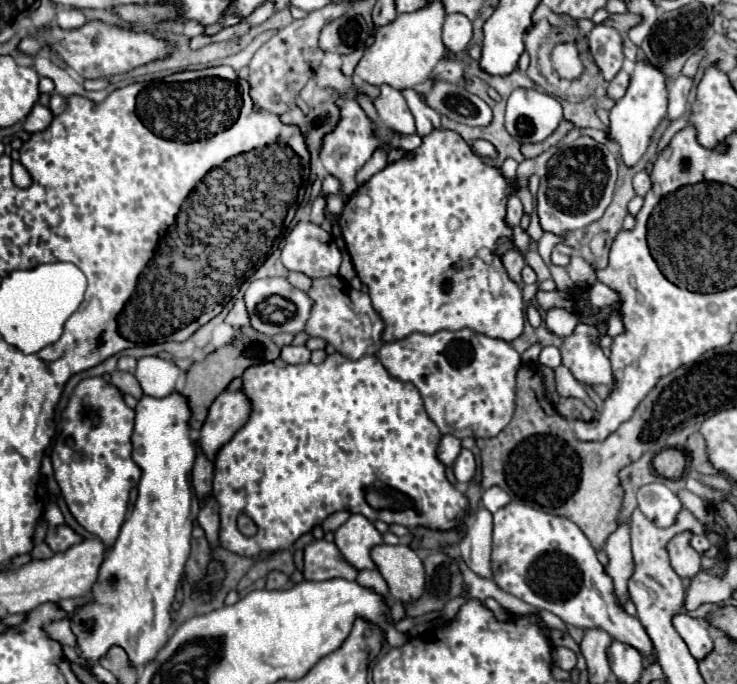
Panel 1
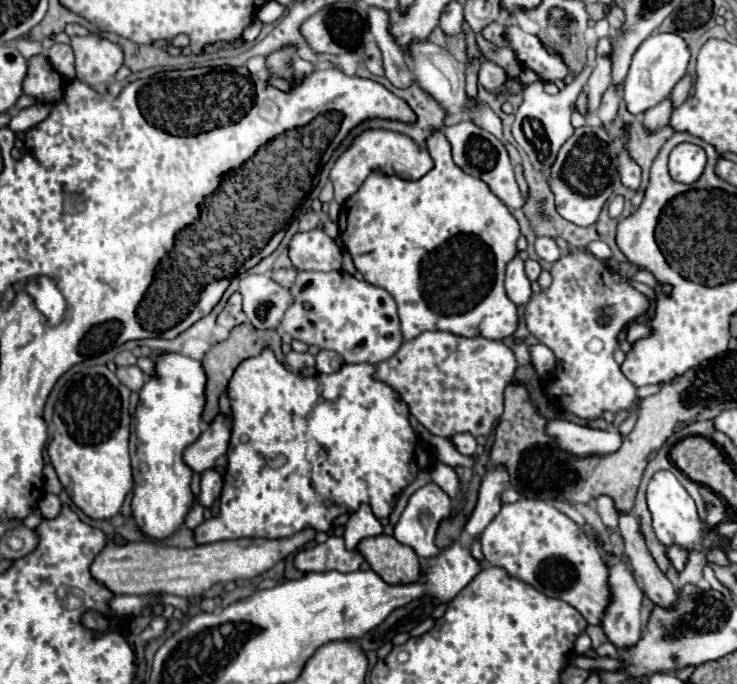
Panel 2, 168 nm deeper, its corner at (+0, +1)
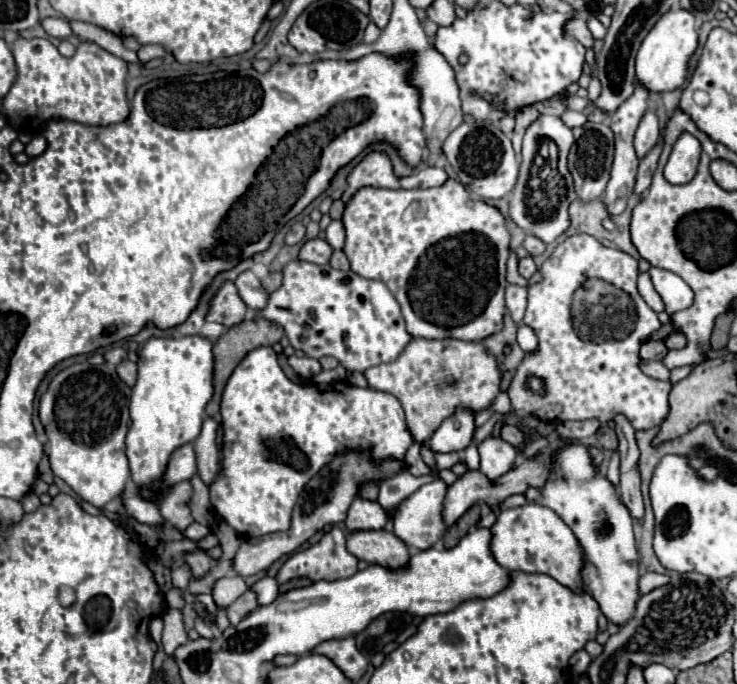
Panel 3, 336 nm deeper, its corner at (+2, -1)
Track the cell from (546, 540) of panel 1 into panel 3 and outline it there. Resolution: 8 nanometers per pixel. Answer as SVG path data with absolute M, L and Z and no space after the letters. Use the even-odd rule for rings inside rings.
M526 502L520 508L502 508L490 532L492 556L502 568L528 574L546 574L562 586L570 586L576 594L582 592L582 546L578 546L574 532L548 506Z

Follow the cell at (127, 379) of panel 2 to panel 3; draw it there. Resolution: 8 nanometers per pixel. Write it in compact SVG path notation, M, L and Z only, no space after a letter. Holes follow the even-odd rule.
M130 360L120 362L120 364L116 366L116 372L118 372L118 376L120 376L128 386L134 386L134 382L136 382L136 364L134 364L134 362L130 362Z

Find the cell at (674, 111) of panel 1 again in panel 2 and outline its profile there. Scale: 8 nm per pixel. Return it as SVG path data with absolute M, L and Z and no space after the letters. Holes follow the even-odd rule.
M666 98L664 102L656 104L654 108L648 108L642 114L642 126L648 132L658 132L660 128L664 128L668 124L670 114L672 114L672 102L670 102L670 98Z

